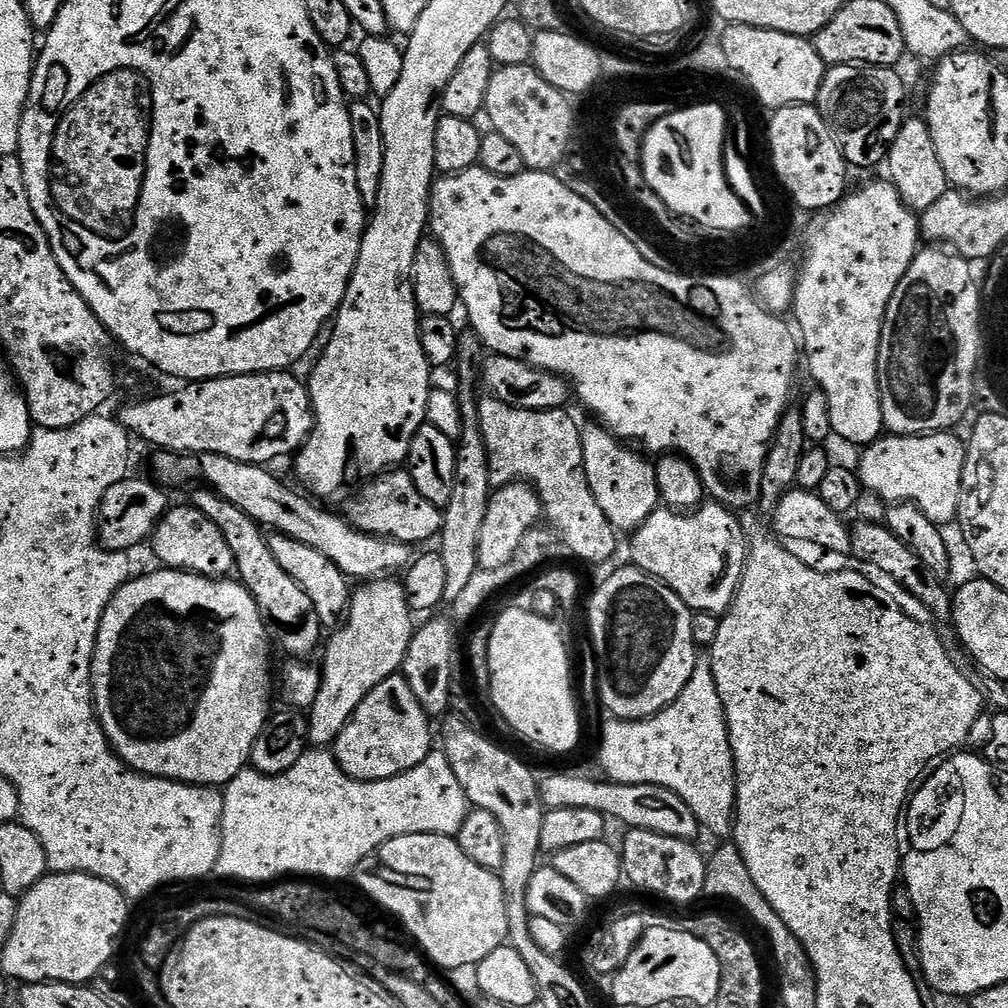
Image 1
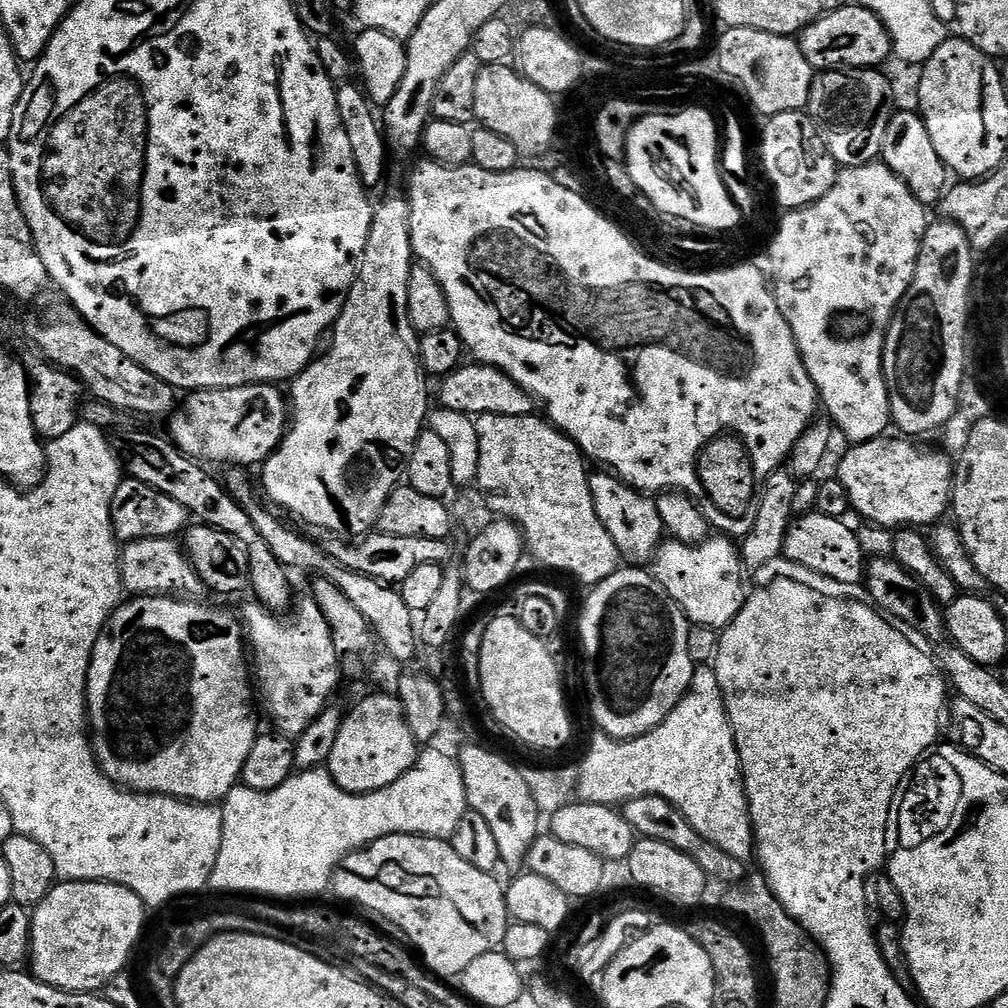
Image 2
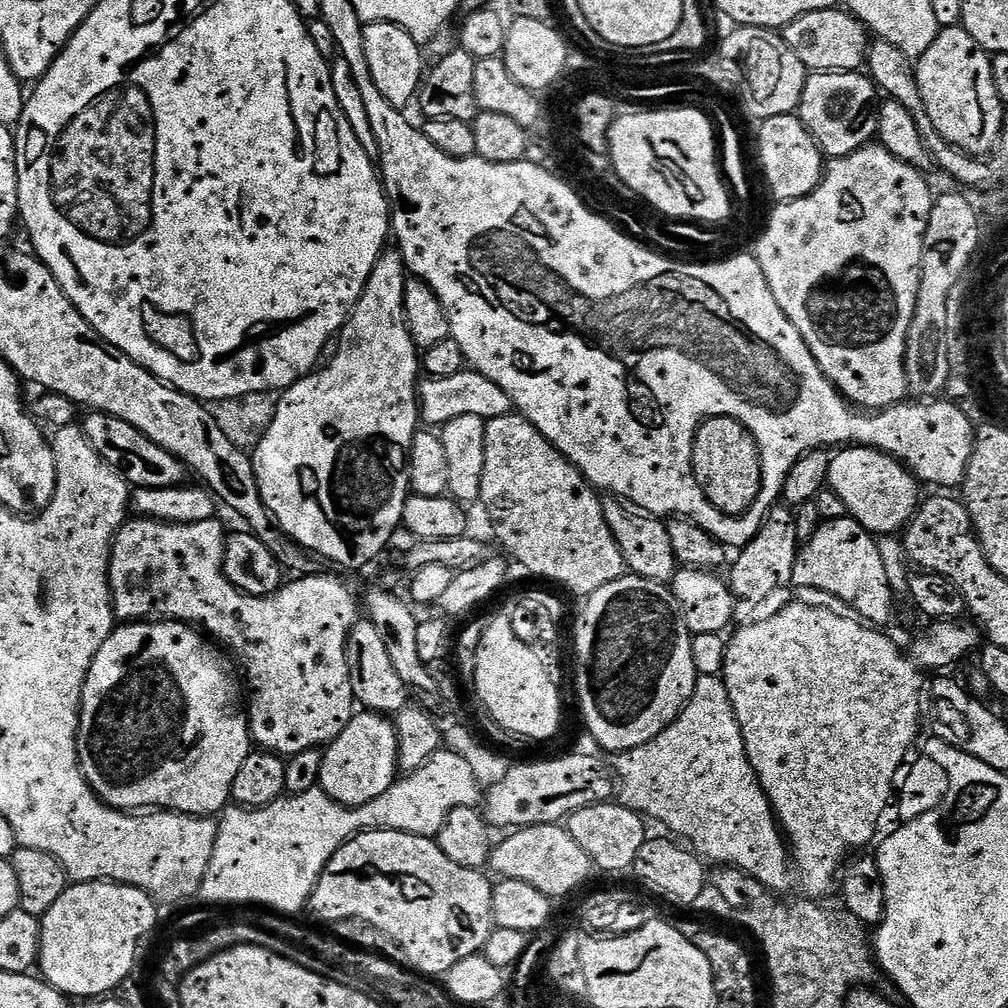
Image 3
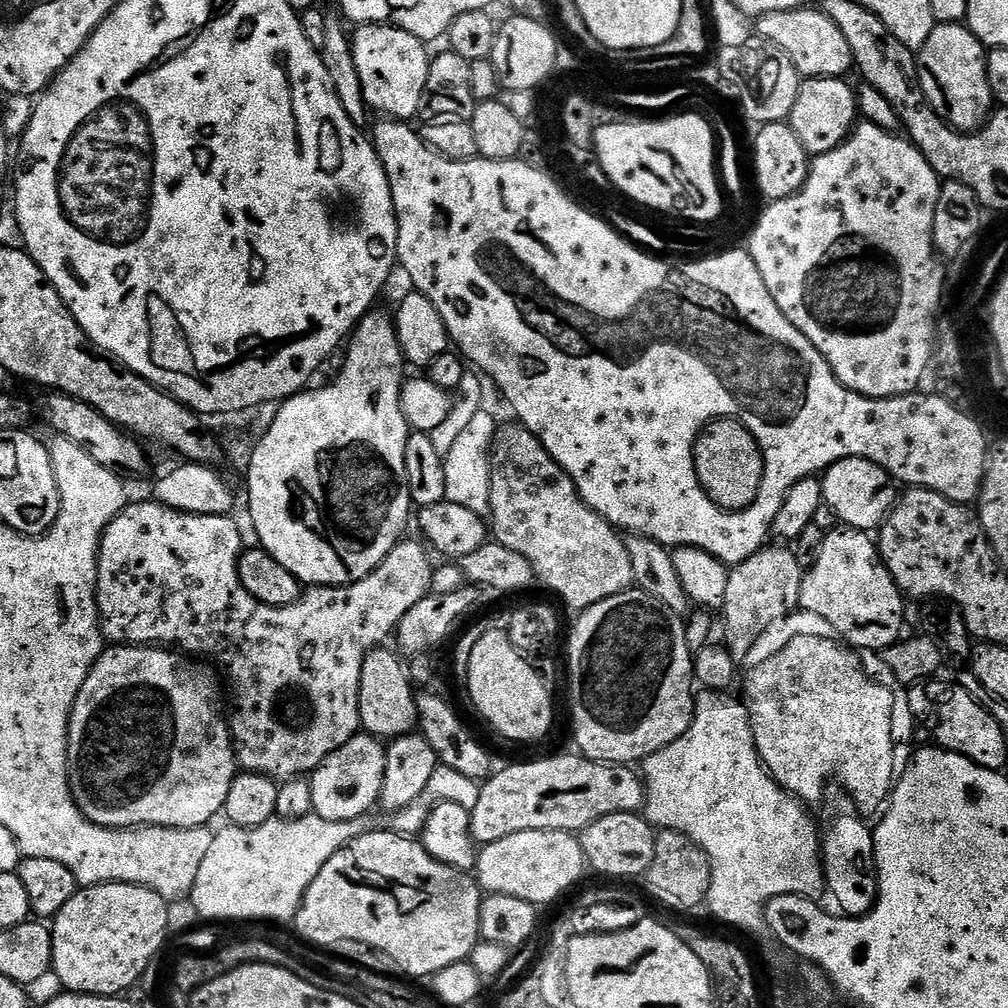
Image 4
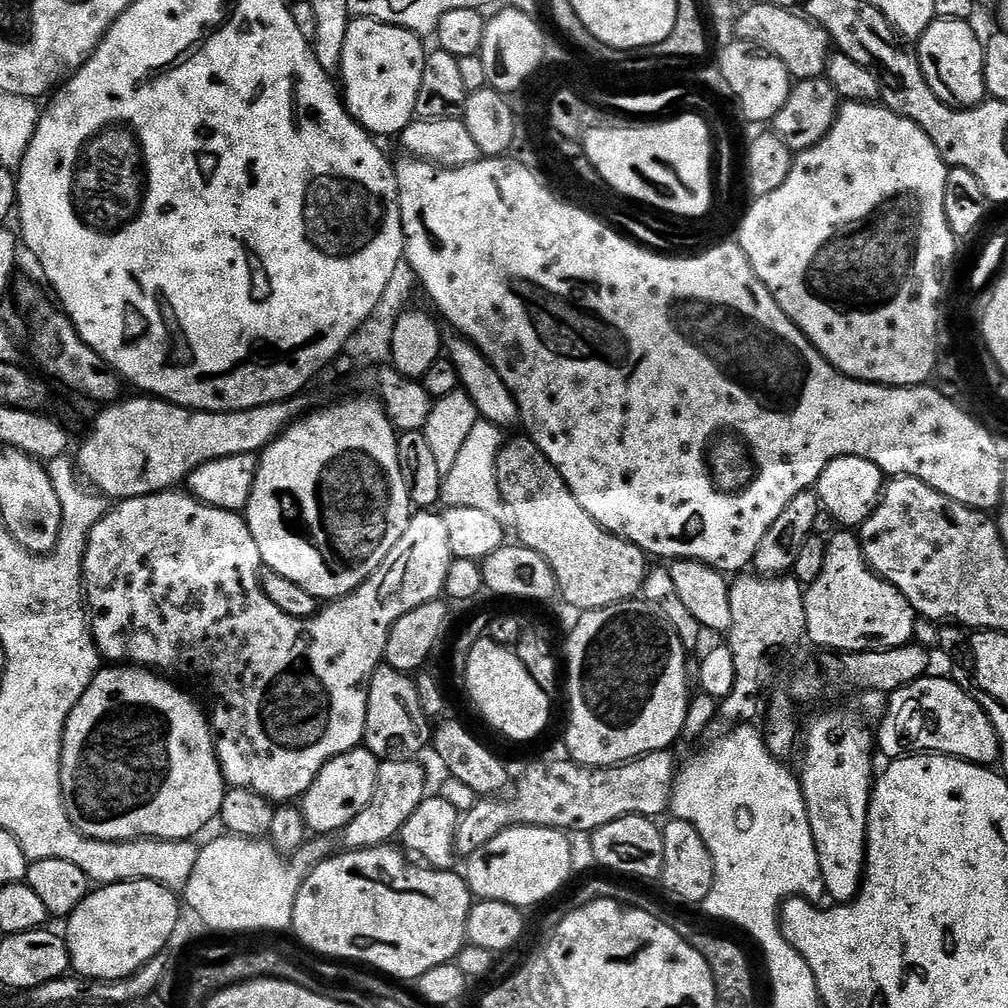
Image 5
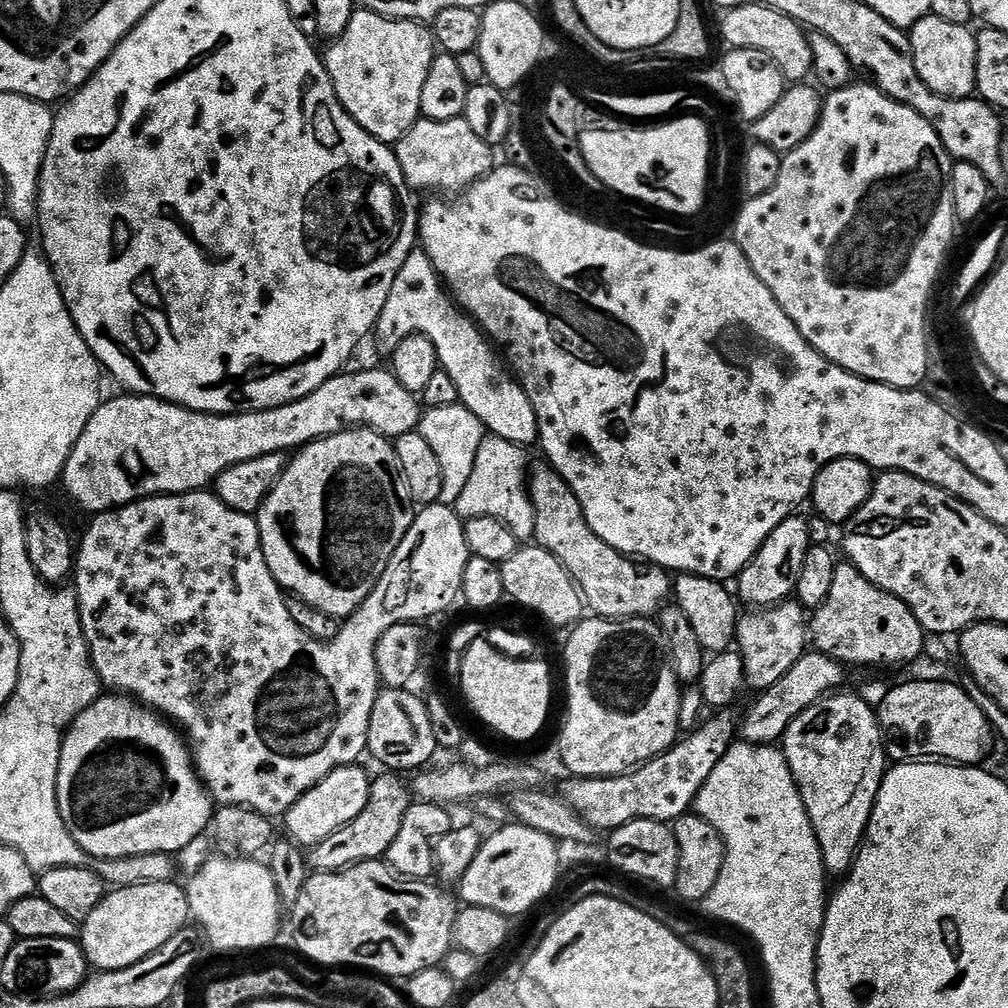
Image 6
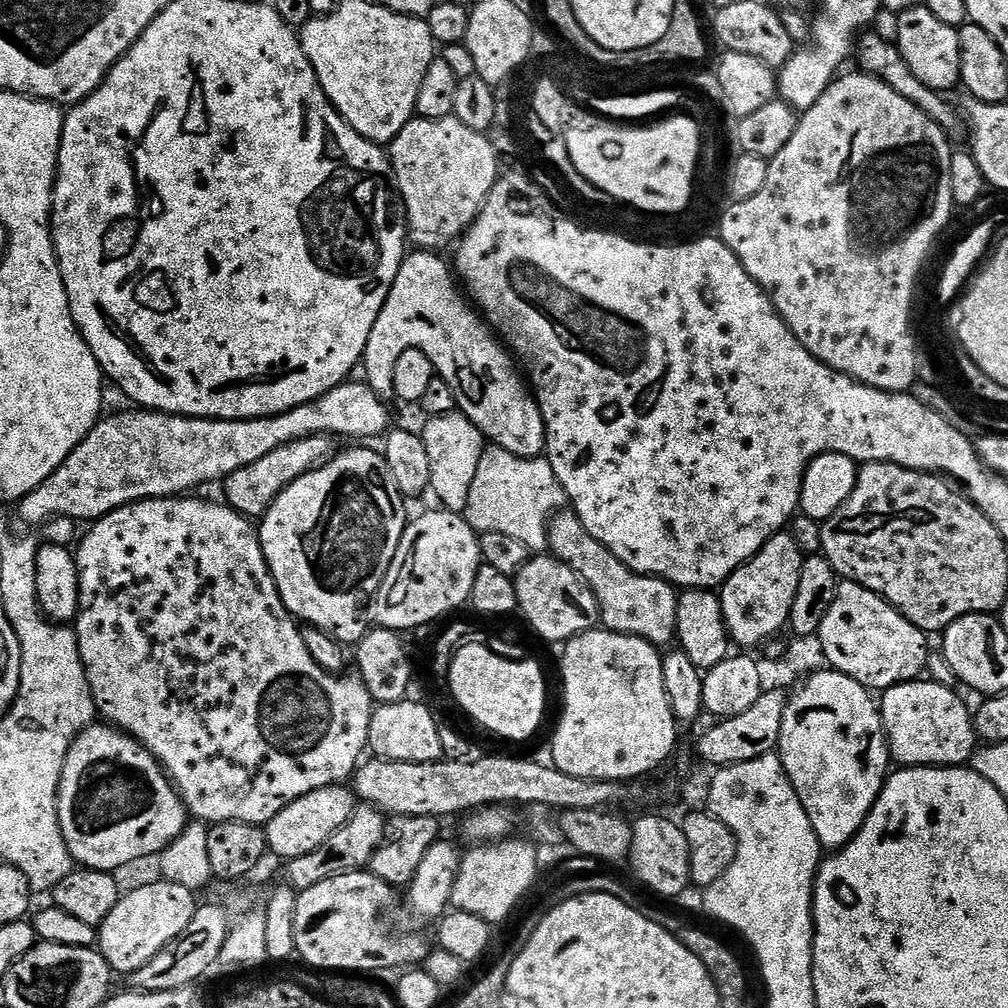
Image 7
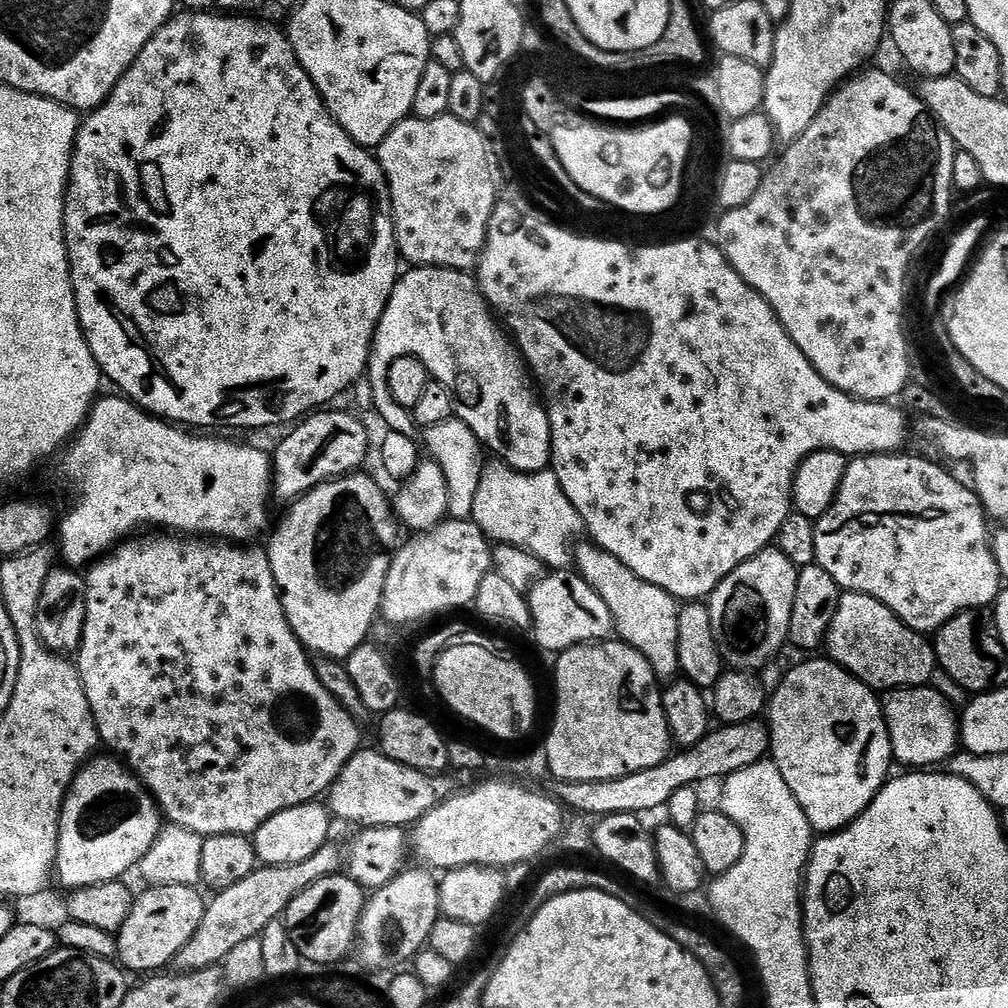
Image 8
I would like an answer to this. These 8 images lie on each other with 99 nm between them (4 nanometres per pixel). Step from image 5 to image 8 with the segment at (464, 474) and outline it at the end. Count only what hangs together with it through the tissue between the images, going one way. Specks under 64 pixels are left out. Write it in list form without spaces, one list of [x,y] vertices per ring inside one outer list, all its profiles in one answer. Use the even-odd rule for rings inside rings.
[[[499,458],[485,463],[482,478],[478,478],[478,490],[474,497],[471,521],[484,531],[489,541],[518,546],[537,556],[545,566],[552,570],[564,570],[569,567],[570,553],[578,540],[576,535],[585,531],[584,520],[578,514],[578,510],[574,510],[574,502],[566,498],[555,472],[551,470],[516,472]]]

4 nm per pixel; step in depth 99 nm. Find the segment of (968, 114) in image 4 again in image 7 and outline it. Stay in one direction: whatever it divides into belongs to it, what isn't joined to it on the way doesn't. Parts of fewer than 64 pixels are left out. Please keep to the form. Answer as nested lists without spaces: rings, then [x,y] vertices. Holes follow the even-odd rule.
[[[923,6],[907,8],[895,17],[896,36],[902,58],[906,58],[906,66],[926,86],[935,92],[947,93],[947,88],[960,84],[960,34],[959,31],[939,18],[934,18],[930,10]],[[900,39],[900,40],[899,40]]]

